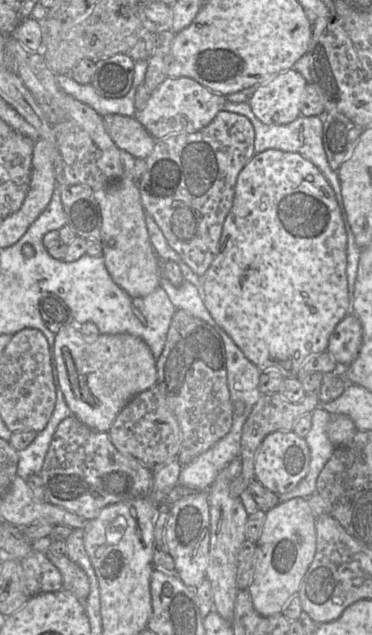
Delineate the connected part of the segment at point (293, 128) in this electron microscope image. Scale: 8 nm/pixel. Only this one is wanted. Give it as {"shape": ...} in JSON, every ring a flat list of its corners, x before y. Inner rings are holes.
{"shape":[[226,101,223,106,223,111,236,113,245,116,250,120,254,127,255,139,254,139,254,151,255,153,261,153,268,149,277,149,285,152,298,153,310,162,312,162,324,175,326,180,332,187,338,206,341,211,341,217,344,223,348,223,347,214,344,208,340,180,337,171,331,169,324,148,323,148,323,117,311,116,305,117,300,115,293,122,286,125,266,125,263,124,252,112,249,103,232,103]]}

